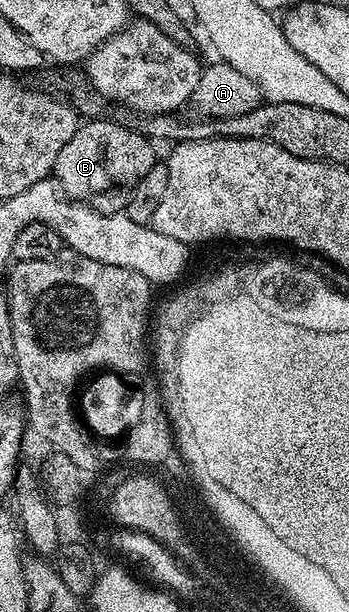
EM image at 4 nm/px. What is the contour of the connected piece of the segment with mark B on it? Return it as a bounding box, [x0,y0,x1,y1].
[53,120,157,212]

